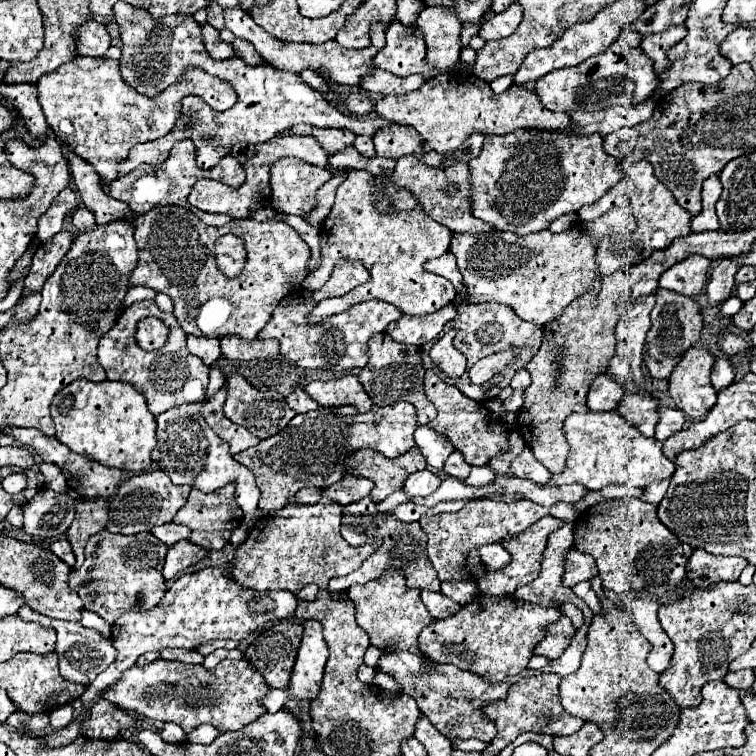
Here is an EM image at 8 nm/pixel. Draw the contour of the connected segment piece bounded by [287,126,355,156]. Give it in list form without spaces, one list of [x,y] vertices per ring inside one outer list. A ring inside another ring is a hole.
[[[303,126],[303,128],[289,128],[287,134],[295,136],[313,136],[321,148],[325,148],[327,156],[333,156],[333,152],[341,152],[341,148],[353,146],[355,134],[345,130],[345,128],[313,128],[313,126]]]

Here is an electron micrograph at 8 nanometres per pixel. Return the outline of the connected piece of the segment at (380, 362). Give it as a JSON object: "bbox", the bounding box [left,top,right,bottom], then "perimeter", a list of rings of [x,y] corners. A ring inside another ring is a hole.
{"bbox":[359,334,437,424],"perimeter":[[[375,334],[369,340],[369,362],[367,366],[359,372],[359,382],[373,400],[375,406],[389,406],[397,404],[401,400],[409,402],[417,410],[417,422],[419,424],[429,424],[435,416],[437,410],[435,406],[425,398],[423,392],[423,376],[425,368],[421,362],[421,348],[413,348],[407,344],[397,344],[389,334]]]}

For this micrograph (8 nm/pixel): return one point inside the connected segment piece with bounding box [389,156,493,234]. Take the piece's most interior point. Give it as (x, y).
(444, 192)

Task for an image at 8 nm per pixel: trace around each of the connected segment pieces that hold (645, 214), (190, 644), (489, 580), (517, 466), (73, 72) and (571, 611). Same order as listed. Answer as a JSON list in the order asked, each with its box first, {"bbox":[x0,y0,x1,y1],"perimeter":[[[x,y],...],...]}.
[{"bbox":[577,160,691,276],"perimeter":[[[647,160],[641,162],[633,162],[627,172],[625,178],[611,188],[605,196],[601,196],[595,204],[589,204],[585,208],[581,208],[577,214],[581,220],[591,222],[595,218],[599,218],[601,214],[605,214],[607,210],[611,210],[611,204],[631,204],[633,214],[637,218],[637,232],[629,234],[629,236],[607,236],[601,240],[599,248],[597,248],[597,266],[599,272],[603,276],[609,276],[617,270],[625,270],[633,264],[639,264],[643,260],[647,260],[651,256],[651,252],[655,250],[665,250],[669,248],[669,244],[679,238],[679,236],[687,236],[691,232],[689,228],[689,220],[691,214],[687,210],[683,210],[675,200],[673,194],[655,178],[653,174],[653,166]]]},{"bbox":[81,568,297,706],"perimeter":[[[203,568],[193,574],[183,574],[177,578],[157,608],[149,612],[125,612],[111,630],[111,640],[117,648],[117,660],[101,672],[93,684],[87,686],[85,694],[81,696],[85,706],[95,704],[101,694],[107,690],[107,686],[115,684],[121,678],[121,672],[129,670],[135,660],[149,652],[149,650],[163,650],[163,648],[187,648],[195,650],[197,646],[215,640],[215,638],[231,638],[231,640],[243,640],[251,632],[259,630],[263,624],[271,620],[289,620],[295,618],[297,598],[291,592],[267,592],[275,600],[275,610],[267,614],[253,614],[249,610],[249,602],[253,596],[257,596],[257,590],[243,588],[239,584],[233,584],[229,576],[223,576],[217,568]]]},{"bbox":[477,516,565,596],"perimeter":[[[545,516],[545,518],[537,520],[535,524],[531,524],[525,532],[521,532],[517,536],[511,536],[511,538],[505,538],[501,544],[511,554],[511,562],[507,564],[507,568],[501,568],[497,572],[489,572],[489,568],[481,566],[483,568],[481,580],[477,580],[477,586],[479,586],[481,594],[511,596],[523,584],[533,582],[537,578],[537,574],[539,574],[539,566],[541,566],[543,552],[545,552],[545,546],[547,546],[547,536],[549,536],[549,532],[555,532],[557,528],[561,528],[561,524],[565,524],[565,522],[557,520],[553,516]]]},{"bbox":[509,448,551,484],"perimeter":[[[525,448],[517,456],[517,460],[509,468],[509,474],[519,476],[519,478],[527,478],[527,480],[533,480],[533,482],[539,482],[539,484],[545,484],[545,480],[549,482],[549,478],[551,478],[551,474],[535,460],[535,456],[529,448]]]},{"bbox":[37,56,237,182],"perimeter":[[[77,56],[55,72],[41,76],[37,88],[47,124],[55,132],[57,140],[73,146],[77,156],[89,162],[107,182],[115,180],[117,164],[135,144],[157,140],[173,130],[179,118],[183,96],[199,96],[213,110],[229,110],[237,100],[231,84],[201,72],[201,68],[187,68],[185,76],[177,84],[171,84],[153,100],[141,96],[123,82],[117,60],[85,56]]]},{"bbox":[561,604,583,628],"perimeter":[[[563,604],[561,610],[571,618],[571,622],[573,622],[575,628],[579,628],[579,626],[583,624],[583,612],[581,612],[577,606],[573,606],[573,604]]]}]

